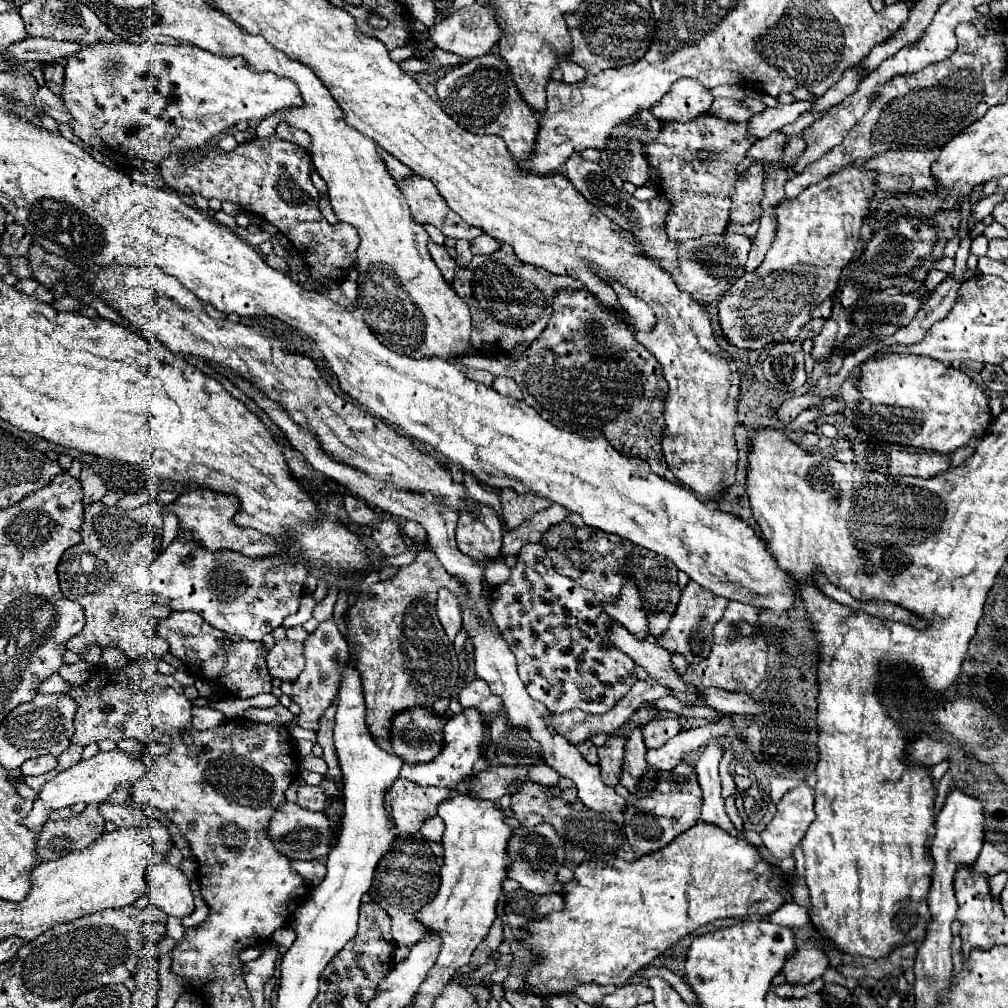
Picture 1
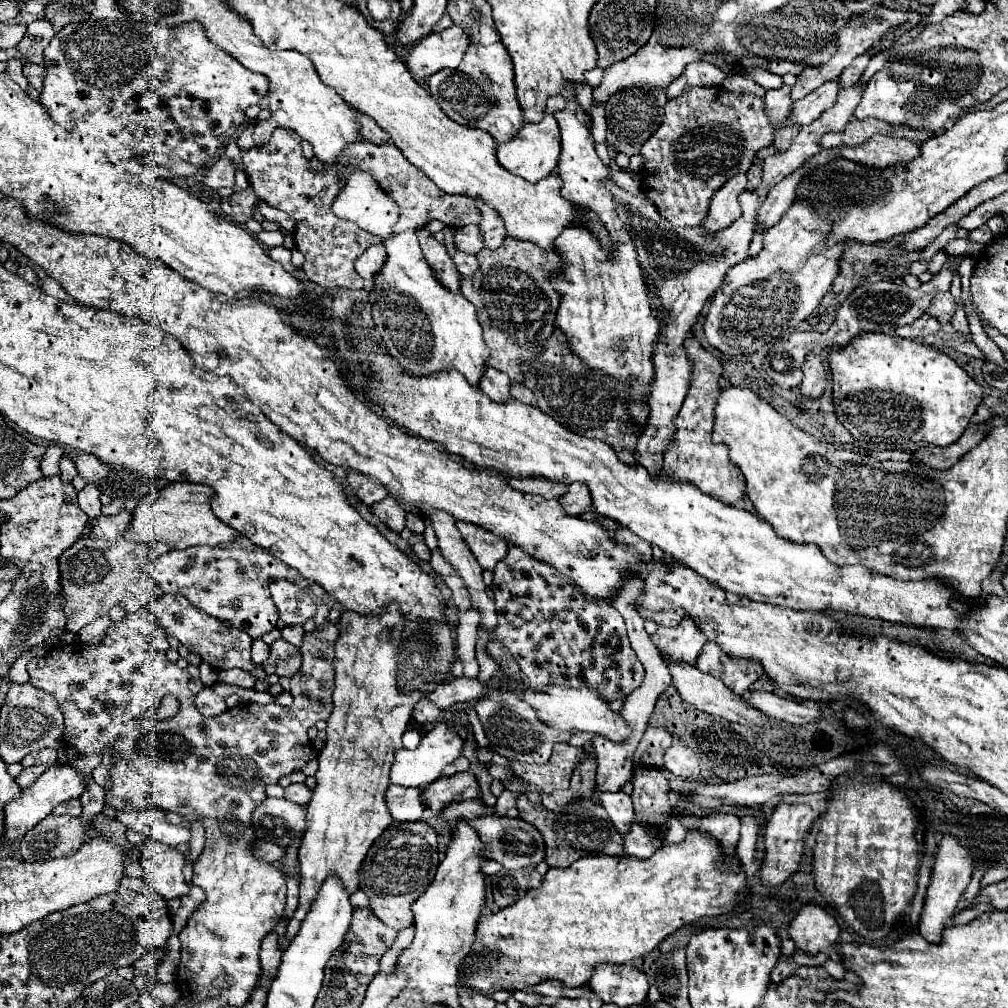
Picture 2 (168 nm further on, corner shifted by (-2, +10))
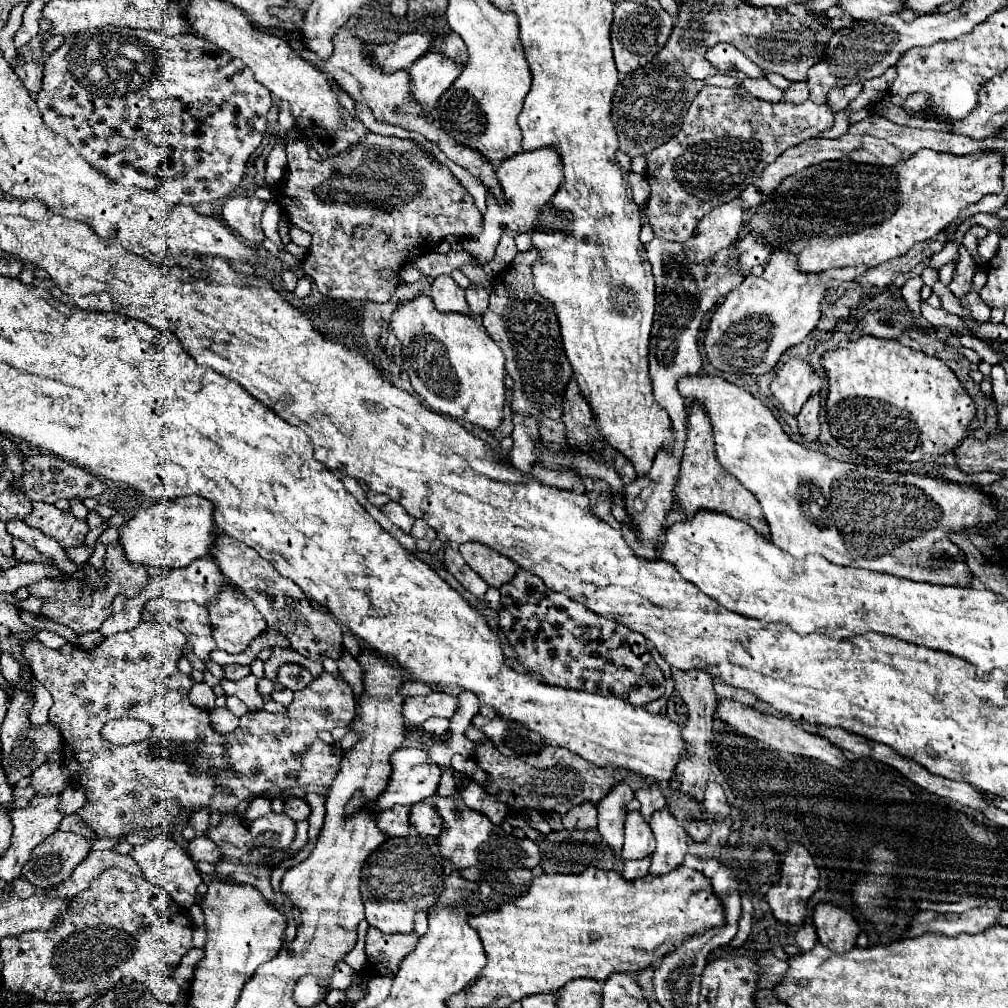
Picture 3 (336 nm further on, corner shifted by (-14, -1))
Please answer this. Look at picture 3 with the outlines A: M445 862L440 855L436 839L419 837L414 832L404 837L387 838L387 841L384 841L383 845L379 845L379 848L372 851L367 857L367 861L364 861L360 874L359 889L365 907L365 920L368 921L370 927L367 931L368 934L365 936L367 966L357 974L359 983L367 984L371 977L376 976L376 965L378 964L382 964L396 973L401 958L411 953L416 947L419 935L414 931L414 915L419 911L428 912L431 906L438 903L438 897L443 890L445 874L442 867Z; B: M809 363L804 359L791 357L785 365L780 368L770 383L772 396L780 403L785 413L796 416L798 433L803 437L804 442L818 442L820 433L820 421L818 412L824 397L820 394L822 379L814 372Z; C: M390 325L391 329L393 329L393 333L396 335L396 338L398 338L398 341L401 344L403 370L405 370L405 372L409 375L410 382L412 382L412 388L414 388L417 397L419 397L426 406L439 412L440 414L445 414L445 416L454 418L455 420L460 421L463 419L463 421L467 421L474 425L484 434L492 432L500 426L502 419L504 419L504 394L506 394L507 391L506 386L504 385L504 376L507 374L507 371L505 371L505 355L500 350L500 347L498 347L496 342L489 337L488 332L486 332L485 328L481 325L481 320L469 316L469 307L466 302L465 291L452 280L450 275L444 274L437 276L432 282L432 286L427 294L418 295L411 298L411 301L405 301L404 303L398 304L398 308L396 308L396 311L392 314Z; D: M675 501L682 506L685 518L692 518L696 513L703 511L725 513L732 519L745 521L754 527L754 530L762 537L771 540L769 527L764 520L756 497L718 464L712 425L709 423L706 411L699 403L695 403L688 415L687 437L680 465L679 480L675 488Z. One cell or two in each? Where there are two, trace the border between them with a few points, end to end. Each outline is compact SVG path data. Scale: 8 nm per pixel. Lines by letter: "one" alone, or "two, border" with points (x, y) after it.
A: two, border (370, 926), (375, 926), (384, 933), (410, 932), (413, 930)
B: two, border (819, 393), (814, 394), (801, 407), (797, 416)
C: two, border (428, 293), (433, 306), (440, 312), (457, 312), (468, 316)
D: one

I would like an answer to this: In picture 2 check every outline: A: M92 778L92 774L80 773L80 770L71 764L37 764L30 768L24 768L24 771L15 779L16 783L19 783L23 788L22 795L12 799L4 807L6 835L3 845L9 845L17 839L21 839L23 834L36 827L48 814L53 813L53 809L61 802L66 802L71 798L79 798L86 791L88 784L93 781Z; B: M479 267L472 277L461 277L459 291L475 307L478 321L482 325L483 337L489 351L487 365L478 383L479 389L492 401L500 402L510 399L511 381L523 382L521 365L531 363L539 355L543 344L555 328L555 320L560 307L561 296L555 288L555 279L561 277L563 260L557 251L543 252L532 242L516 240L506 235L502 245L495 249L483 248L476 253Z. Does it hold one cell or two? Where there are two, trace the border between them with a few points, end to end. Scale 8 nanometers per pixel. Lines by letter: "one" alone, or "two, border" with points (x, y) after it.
A: two, border (51, 767), (46, 769), (29, 786), (23, 789)
B: two, border (486, 365), (502, 370), (509, 377), (510, 381)

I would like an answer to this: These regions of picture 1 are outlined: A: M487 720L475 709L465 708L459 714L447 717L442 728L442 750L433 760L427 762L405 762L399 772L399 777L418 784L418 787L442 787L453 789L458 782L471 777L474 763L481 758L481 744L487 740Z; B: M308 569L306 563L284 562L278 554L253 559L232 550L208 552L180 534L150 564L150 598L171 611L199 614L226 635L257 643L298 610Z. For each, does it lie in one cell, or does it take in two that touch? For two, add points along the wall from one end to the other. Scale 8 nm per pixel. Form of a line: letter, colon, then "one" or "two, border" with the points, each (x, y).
A: one
B: one

